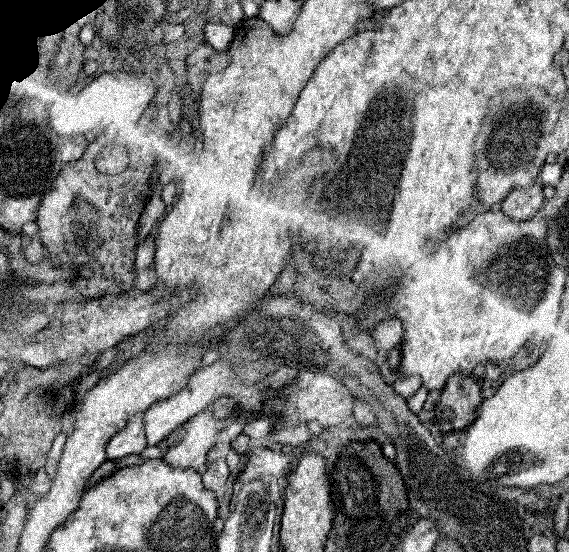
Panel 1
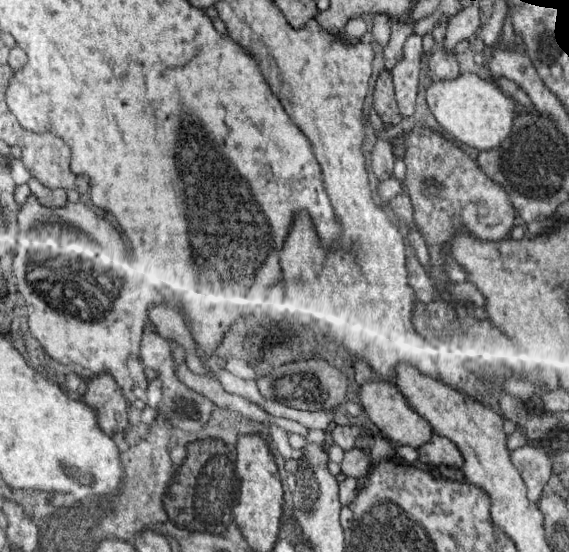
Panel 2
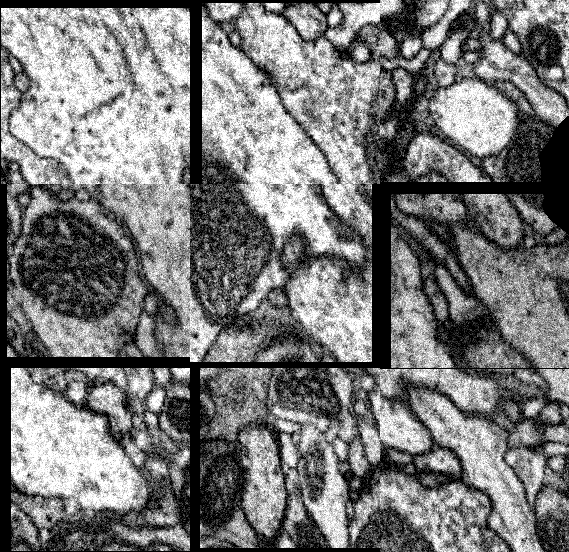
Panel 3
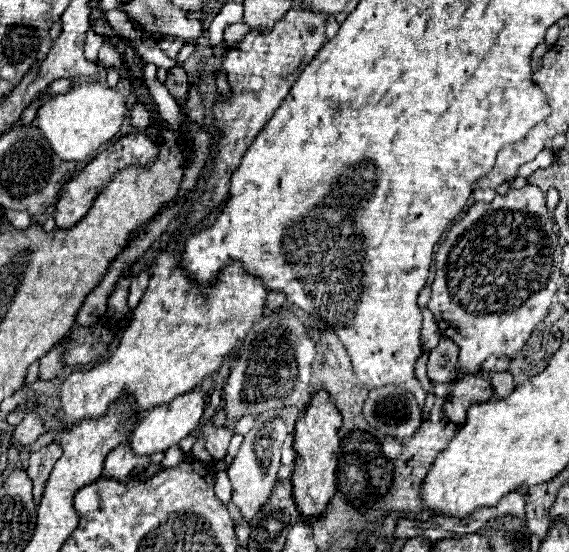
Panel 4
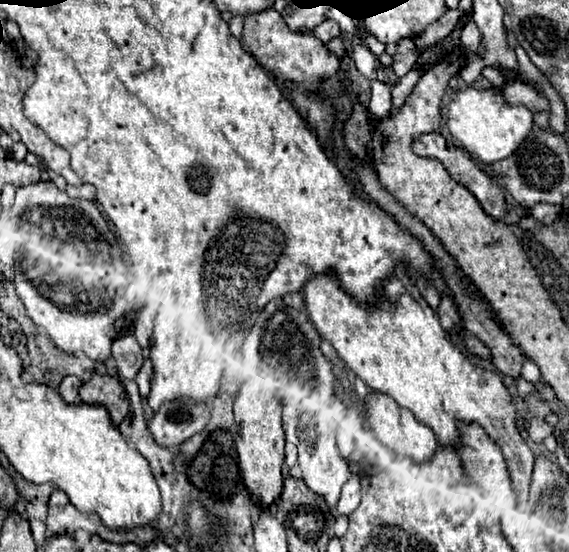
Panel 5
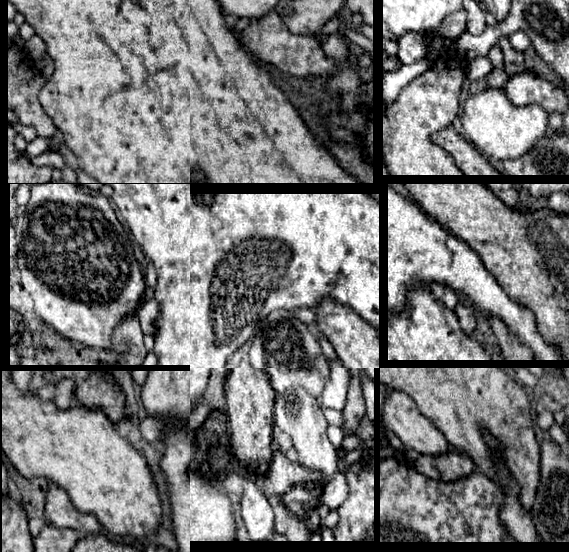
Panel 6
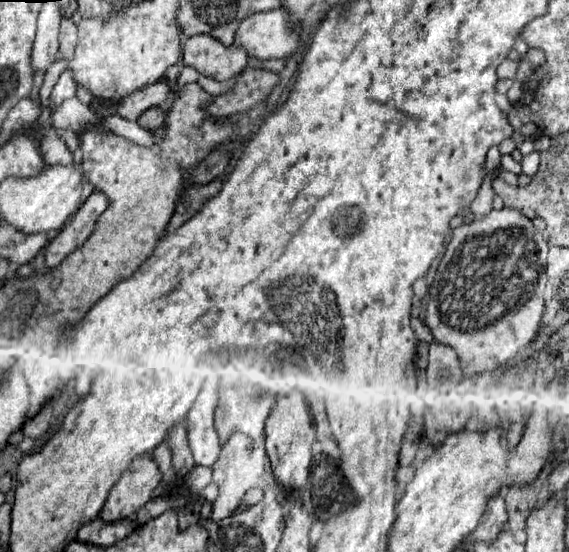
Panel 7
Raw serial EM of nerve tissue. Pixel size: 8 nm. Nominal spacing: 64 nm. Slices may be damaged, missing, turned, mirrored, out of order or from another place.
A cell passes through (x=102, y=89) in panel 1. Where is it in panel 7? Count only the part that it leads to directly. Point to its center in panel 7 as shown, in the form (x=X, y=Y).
(x=40, y=204)

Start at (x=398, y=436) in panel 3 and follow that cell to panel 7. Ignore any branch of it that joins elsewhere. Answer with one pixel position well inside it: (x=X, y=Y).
(x=128, y=494)

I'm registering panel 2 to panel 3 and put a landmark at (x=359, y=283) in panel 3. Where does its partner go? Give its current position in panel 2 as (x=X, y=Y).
(x=364, y=282)

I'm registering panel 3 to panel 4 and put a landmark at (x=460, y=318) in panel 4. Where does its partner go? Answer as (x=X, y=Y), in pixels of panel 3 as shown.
(x=112, y=317)

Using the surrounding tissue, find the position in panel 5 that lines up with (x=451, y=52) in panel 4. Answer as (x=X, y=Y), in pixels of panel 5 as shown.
(x=112, y=49)

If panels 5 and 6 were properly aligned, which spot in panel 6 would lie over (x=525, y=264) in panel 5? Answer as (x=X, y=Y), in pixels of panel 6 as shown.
(x=539, y=258)

